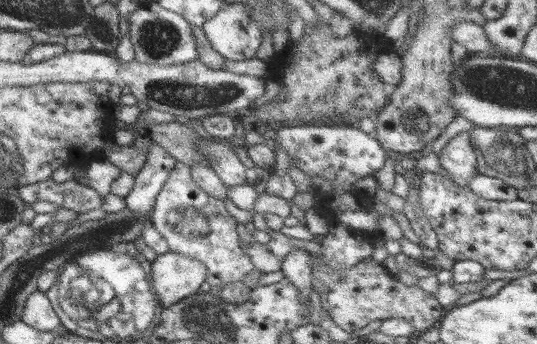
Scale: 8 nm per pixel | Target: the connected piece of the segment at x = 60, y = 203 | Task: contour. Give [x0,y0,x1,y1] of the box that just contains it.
[17,178,102,215]

